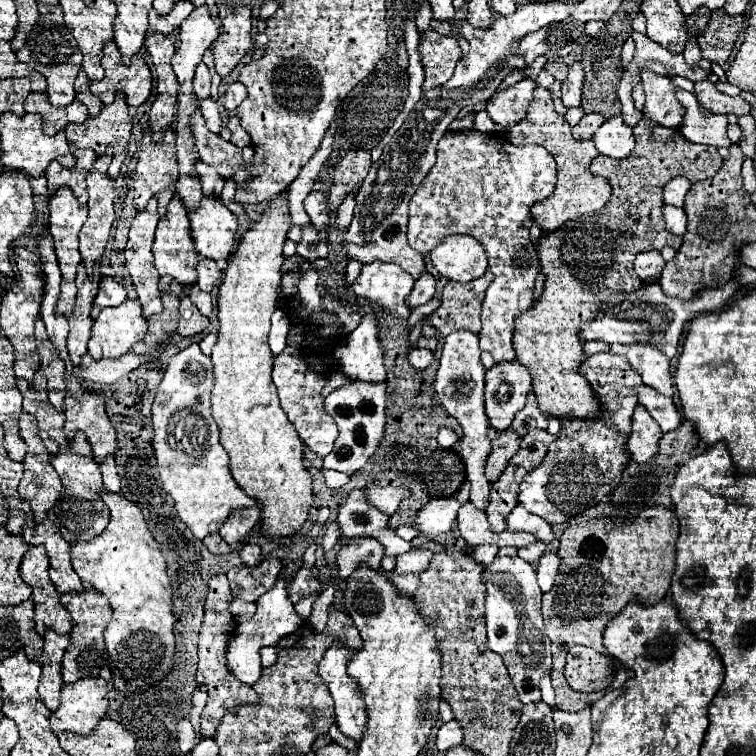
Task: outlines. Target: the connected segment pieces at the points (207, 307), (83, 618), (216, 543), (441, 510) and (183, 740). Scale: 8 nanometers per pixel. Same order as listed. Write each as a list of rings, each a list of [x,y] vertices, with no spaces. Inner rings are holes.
[[[196,284],[192,286],[192,292],[190,292],[190,300],[194,302],[194,306],[204,314],[204,316],[210,316],[212,312],[212,296],[208,292],[202,292]]]
[[[84,588],[82,592],[62,594],[60,600],[62,600],[62,606],[72,616],[70,646],[66,648],[66,654],[62,660],[62,680],[66,684],[70,684],[70,682],[76,682],[76,680],[86,678],[86,676],[98,676],[102,666],[106,664],[106,646],[104,646],[102,632],[112,616],[108,600],[104,600],[104,596],[100,592],[96,592],[94,588]]]
[[[212,534],[212,536],[204,538],[204,544],[212,544],[212,546],[208,546],[208,550],[212,554],[228,554],[230,552],[230,546],[218,534]]]
[[[454,496],[450,498],[432,498],[416,516],[399,526],[395,532],[400,538],[410,542],[416,536],[434,536],[448,532],[452,528],[452,522],[456,520],[460,504]]]
[[[188,718],[178,720],[176,730],[178,730],[178,746],[180,746],[180,750],[182,750],[182,754],[188,754],[190,748],[194,746],[194,734],[196,734],[190,720]]]

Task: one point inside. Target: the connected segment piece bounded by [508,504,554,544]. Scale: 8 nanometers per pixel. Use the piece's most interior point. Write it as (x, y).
(519, 520)

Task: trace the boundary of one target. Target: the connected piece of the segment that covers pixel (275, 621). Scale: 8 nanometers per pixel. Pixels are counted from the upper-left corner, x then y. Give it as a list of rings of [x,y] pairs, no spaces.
[[[282,576],[276,580],[276,584],[274,584],[272,590],[268,590],[266,594],[262,594],[262,596],[258,598],[256,604],[258,604],[256,614],[254,614],[248,622],[240,624],[240,626],[234,630],[234,634],[230,636],[228,646],[226,646],[226,666],[228,666],[228,670],[230,670],[240,682],[244,682],[244,684],[248,684],[248,686],[256,684],[256,680],[260,678],[260,672],[262,672],[260,648],[264,648],[264,646],[276,646],[280,638],[292,634],[292,632],[294,632],[296,628],[300,628],[302,622],[304,622],[304,618],[296,614],[292,602],[290,602],[290,598],[288,598],[288,582],[286,582],[286,578],[282,578]]]

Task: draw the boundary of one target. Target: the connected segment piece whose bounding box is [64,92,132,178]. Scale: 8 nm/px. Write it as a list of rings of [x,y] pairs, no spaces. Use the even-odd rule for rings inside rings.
[[[122,92],[116,93],[116,97],[112,104],[106,104],[102,108],[102,112],[92,118],[88,116],[82,124],[68,124],[66,126],[66,138],[70,144],[74,144],[76,148],[92,148],[98,156],[104,154],[104,150],[108,146],[114,148],[114,158],[112,158],[112,164],[108,168],[108,176],[110,178],[116,178],[120,174],[120,164],[124,162],[126,158],[126,148],[128,148],[128,138],[131,136],[132,130],[132,116],[130,116],[130,106],[126,104],[126,98]]]

